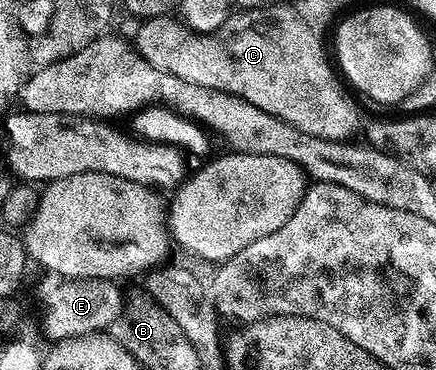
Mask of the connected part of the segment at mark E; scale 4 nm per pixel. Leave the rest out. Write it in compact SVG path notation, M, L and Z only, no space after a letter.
M76 278L57 283L59 284L45 290L41 295L45 300L41 311L41 333L49 343L104 332L122 313L125 299L114 280Z

